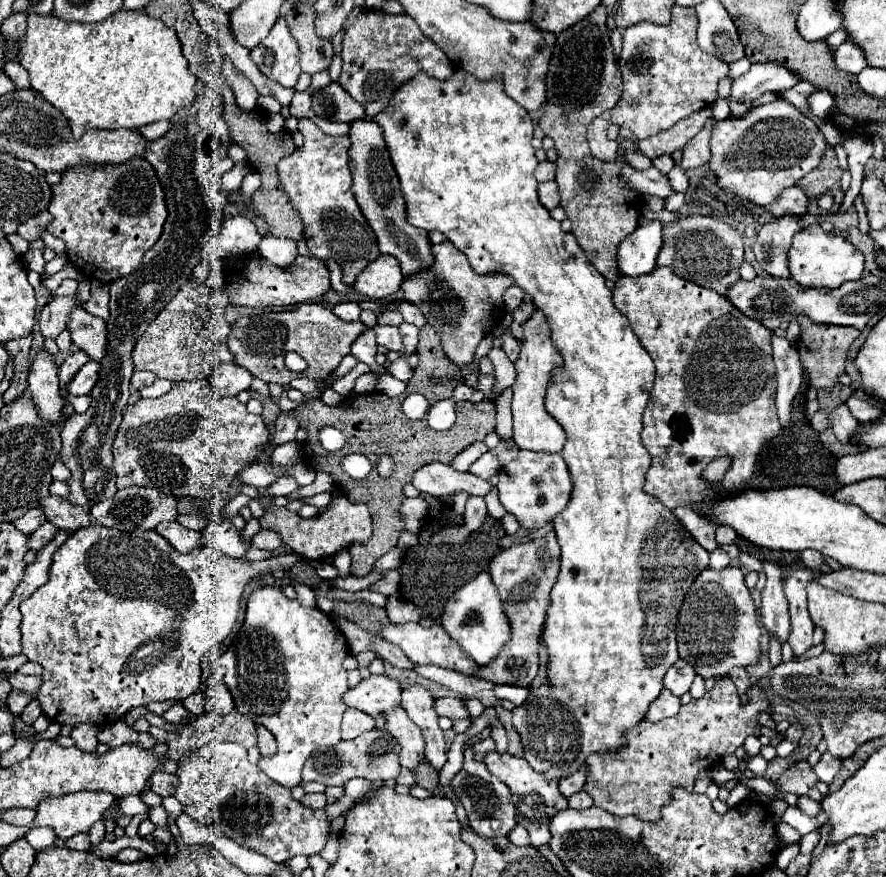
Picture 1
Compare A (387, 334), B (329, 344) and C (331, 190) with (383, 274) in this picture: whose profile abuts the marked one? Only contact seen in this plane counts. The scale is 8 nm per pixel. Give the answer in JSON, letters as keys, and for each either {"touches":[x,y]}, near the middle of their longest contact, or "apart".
{"A":"apart","B":"apart","C":{"touches":[365,268]}}

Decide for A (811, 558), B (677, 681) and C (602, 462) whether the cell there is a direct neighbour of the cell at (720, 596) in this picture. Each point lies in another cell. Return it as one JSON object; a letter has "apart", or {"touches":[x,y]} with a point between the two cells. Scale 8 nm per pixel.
{"A":"apart","B":{"touches":[688,664]},"C":{"touches":[680,607]}}

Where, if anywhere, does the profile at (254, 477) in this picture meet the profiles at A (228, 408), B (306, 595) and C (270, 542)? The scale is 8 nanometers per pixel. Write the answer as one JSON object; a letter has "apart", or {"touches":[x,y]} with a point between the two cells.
{"A":{"touches":[243,470]},"B":"apart","C":"apart"}

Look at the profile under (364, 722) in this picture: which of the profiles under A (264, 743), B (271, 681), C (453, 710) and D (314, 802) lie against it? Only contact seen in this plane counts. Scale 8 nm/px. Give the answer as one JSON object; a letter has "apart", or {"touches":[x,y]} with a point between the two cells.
{"A":"apart","B":{"touches":[340,724]},"C":"apart","D":"apart"}

